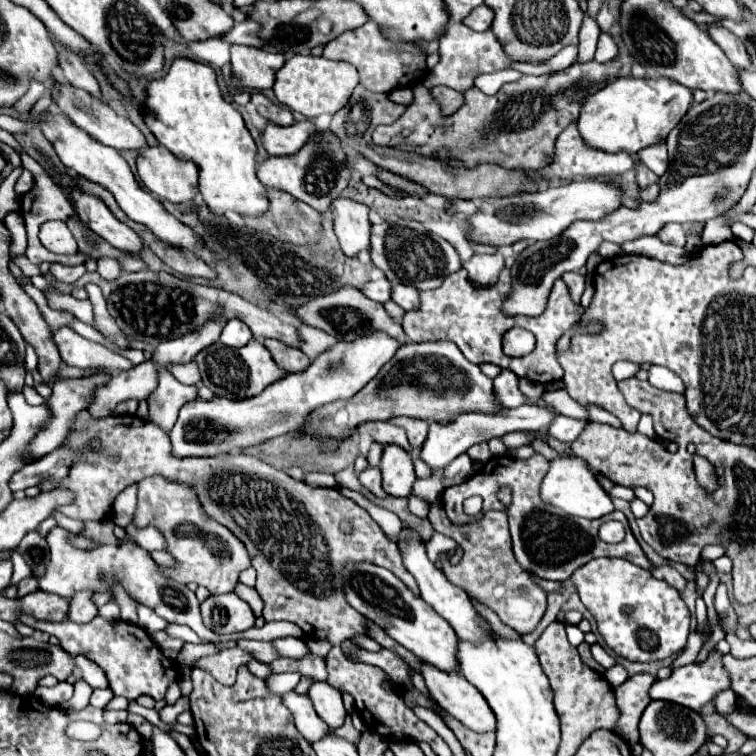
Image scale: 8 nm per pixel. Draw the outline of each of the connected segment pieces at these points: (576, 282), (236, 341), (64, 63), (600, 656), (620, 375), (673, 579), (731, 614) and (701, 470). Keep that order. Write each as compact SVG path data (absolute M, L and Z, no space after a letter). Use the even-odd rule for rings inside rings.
M568 272L568 274L562 274L562 280L566 282L574 302L580 302L580 296L584 292L584 276L578 272Z
M238 318L228 320L222 334L220 334L220 342L226 346L234 346L234 348L240 348L240 346L248 344L250 340L252 340L250 328L244 322L240 322Z
M58 48L58 58L60 58L60 62L58 62L60 72L62 72L62 78L66 82L70 82L74 88L86 90L88 94L92 94L92 98L104 100L102 90L98 86L98 80L94 78L94 74L88 70L86 62L78 54L74 54L66 48Z
M592 644L592 656L604 666L604 668L610 668L610 666L614 666L616 664L616 660L600 646L600 644Z
M616 362L612 368L612 374L616 380L632 378L636 372L638 372L638 364L632 364L632 362Z
M658 566L658 568L652 568L652 576L668 582L670 586L674 586L678 592L682 592L686 588L686 580L682 574L678 574L674 568L670 566Z
M720 584L720 586L718 586L718 590L716 590L716 596L714 596L714 606L716 606L716 612L724 618L724 622L726 622L726 624L734 626L734 624L738 622L736 612L734 612L734 608L730 606L730 600L728 600L726 586L724 586L724 584Z
M694 444L688 445L687 450L693 453L694 456L694 472L696 472L698 484L700 484L708 494L716 492L716 488L718 488L718 484L720 484L720 478L718 478L718 474L716 474L716 468L714 468L706 458L702 458L702 456L696 454Z

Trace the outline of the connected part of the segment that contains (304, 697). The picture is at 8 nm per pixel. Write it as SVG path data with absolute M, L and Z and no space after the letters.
M288 692L282 696L284 706L292 712L294 722L298 732L308 740L308 742L316 742L318 738L322 738L324 734L328 734L328 726L320 720L320 716L316 714L312 700L308 698L308 694L298 694L298 692Z

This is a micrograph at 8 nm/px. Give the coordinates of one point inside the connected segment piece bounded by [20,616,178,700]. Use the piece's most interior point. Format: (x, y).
(134, 664)

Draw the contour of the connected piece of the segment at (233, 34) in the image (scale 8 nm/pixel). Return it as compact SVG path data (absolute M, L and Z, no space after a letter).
M244 20L240 24L234 24L232 30L228 30L228 34L224 34L224 42L228 44L248 44L248 46L264 46L264 42L260 42L258 38L258 24Z

